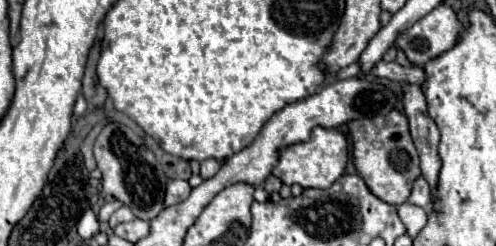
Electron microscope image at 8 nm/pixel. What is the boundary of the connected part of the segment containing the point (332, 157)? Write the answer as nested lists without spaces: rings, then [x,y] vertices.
[[[314,128],[312,138],[308,142],[300,142],[288,146],[280,152],[278,166],[274,168],[274,176],[278,176],[286,186],[300,184],[302,188],[330,188],[346,170],[348,164],[348,140],[338,130],[328,128]]]

